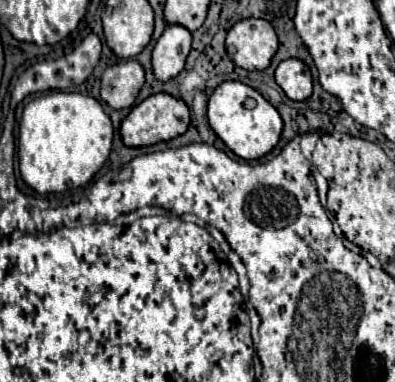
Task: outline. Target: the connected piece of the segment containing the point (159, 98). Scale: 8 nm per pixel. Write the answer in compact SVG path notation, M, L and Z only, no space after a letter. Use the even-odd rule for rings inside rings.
M157 93L131 109L131 113L121 123L121 139L127 147L145 147L159 141L169 141L183 135L189 127L189 121L189 107L183 99L177 99L169 93Z

